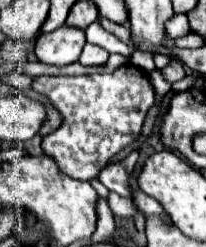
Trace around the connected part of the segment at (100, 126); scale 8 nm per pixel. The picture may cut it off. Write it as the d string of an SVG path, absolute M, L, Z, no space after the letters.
M123 64L109 74L39 76L31 88L47 96L63 114L63 124L43 138L43 152L55 160L63 174L77 180L97 178L107 162L139 136L155 96L149 76L133 64Z

